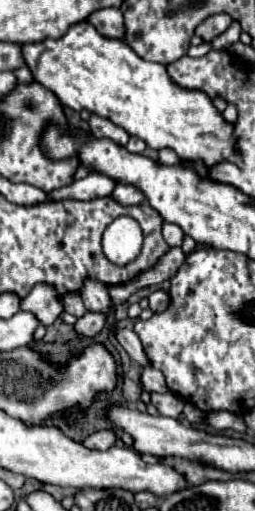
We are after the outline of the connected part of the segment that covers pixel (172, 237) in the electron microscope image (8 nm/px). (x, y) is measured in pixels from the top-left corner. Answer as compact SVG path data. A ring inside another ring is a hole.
M164 221L164 223L162 223L162 235L164 235L164 239L166 239L166 243L168 243L170 247L180 247L180 245L182 245L184 233L182 233L180 227L176 227L174 223Z

